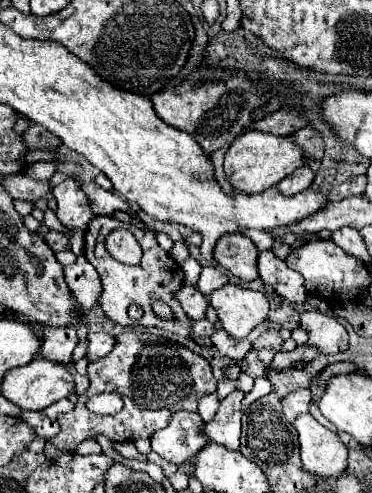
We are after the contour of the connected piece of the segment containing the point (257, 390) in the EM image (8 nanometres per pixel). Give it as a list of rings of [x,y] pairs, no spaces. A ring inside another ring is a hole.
[[[258,377],[254,380],[252,390],[245,395],[242,401],[242,413],[246,412],[248,407],[256,399],[259,399],[273,391],[271,383],[264,377]]]

